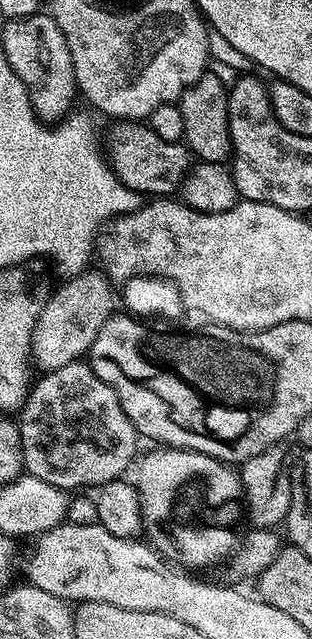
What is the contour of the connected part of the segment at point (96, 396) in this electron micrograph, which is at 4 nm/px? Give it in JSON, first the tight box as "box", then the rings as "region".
{"box":[17,361,137,493],"region":[[[87,361],[61,365],[61,369],[46,372],[39,378],[34,380],[27,401],[17,415],[26,474],[59,487],[66,493],[75,493],[80,489],[91,489],[87,487],[94,488],[108,482],[112,473],[123,473],[119,471],[126,469],[127,459],[136,458],[134,443],[137,432],[125,409],[121,409],[121,401],[115,390],[101,381],[101,377],[97,377]]]}

